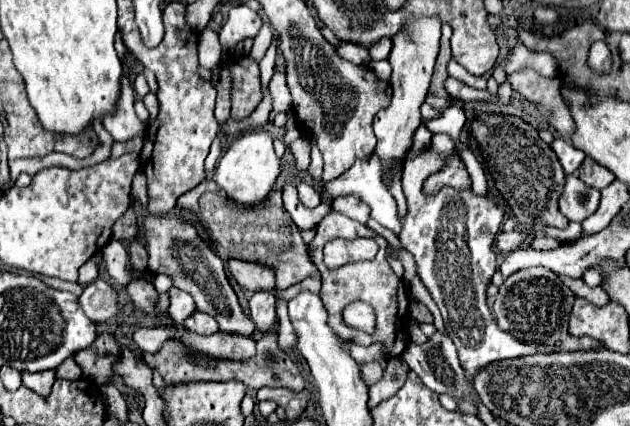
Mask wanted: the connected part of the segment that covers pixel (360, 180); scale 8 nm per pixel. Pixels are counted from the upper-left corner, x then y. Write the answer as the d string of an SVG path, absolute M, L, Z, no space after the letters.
M373 152L369 158L363 158L361 162L355 162L353 166L338 178L325 182L323 184L323 192L329 198L337 198L337 196L347 196L347 194L355 194L359 196L363 202L369 204L371 208L371 218L377 220L379 224L383 224L385 228L389 228L395 236L401 234L401 220L399 220L399 212L397 212L397 202L391 196L391 192L385 188L383 180L381 180L381 162L379 156Z

